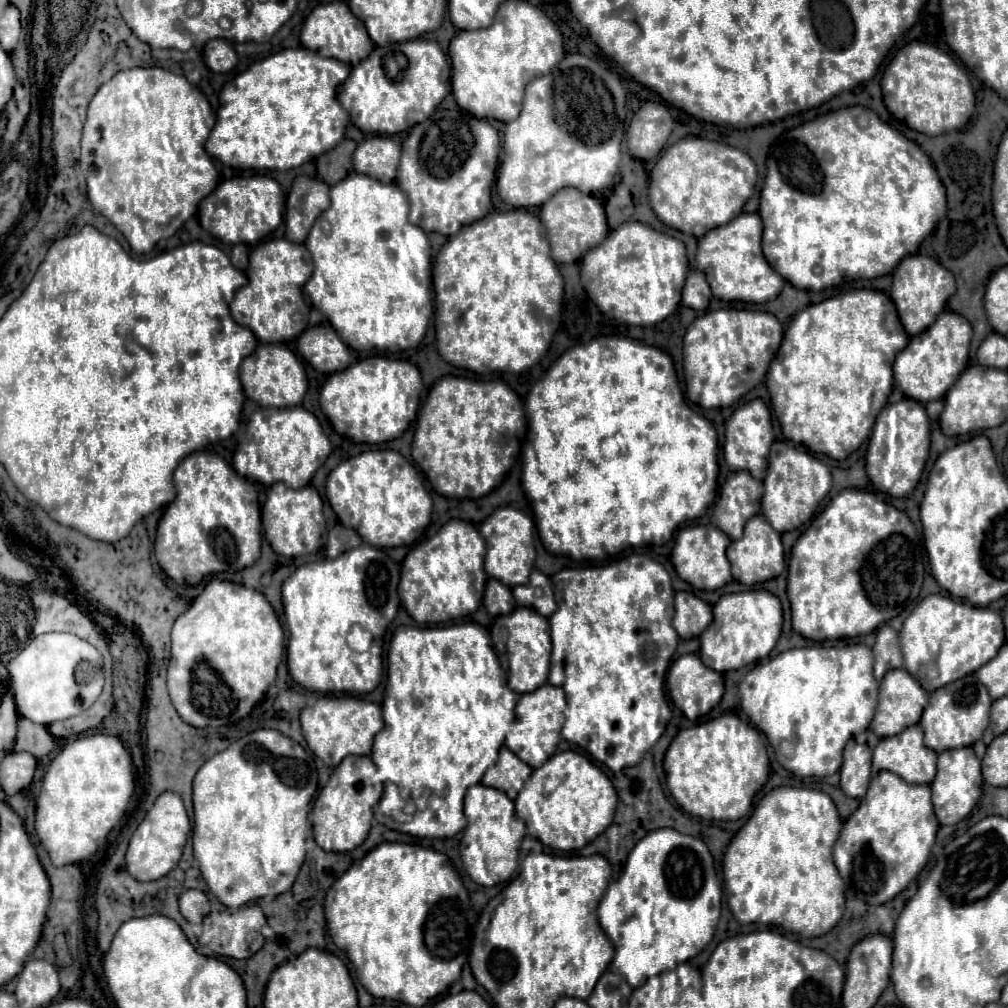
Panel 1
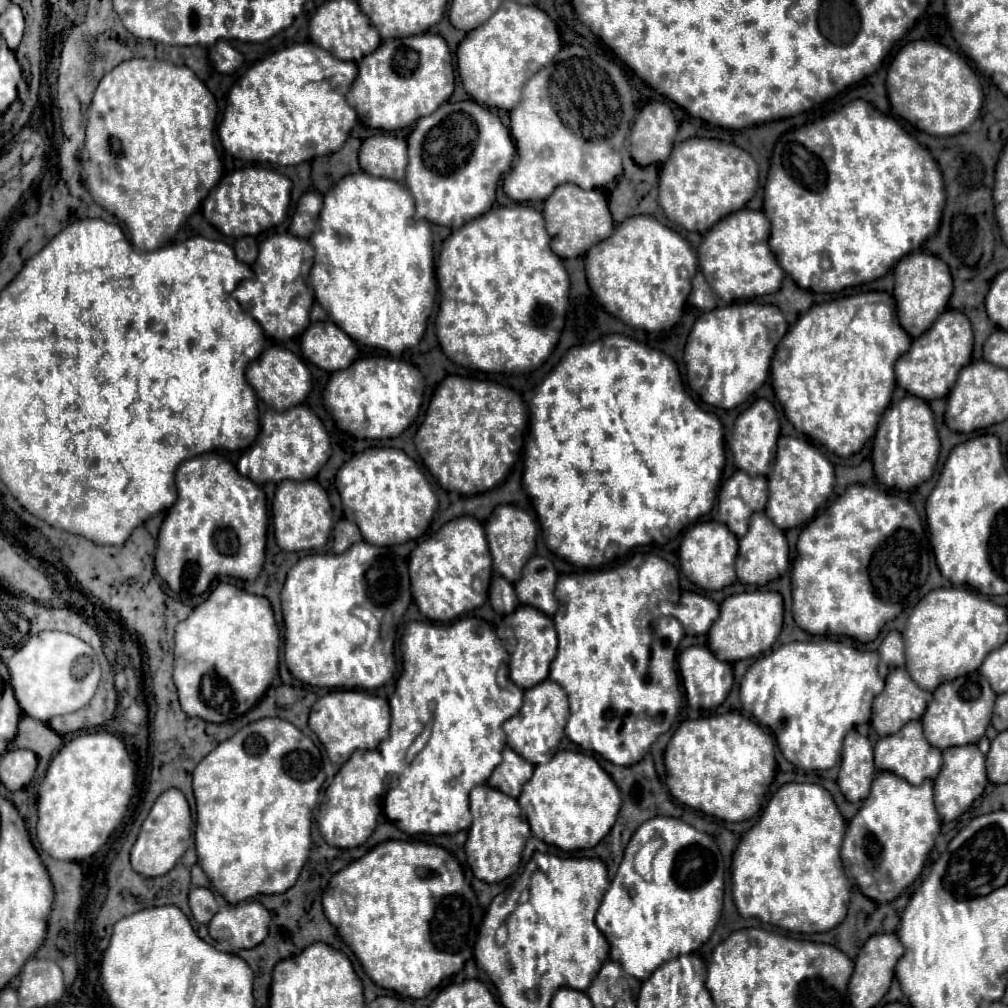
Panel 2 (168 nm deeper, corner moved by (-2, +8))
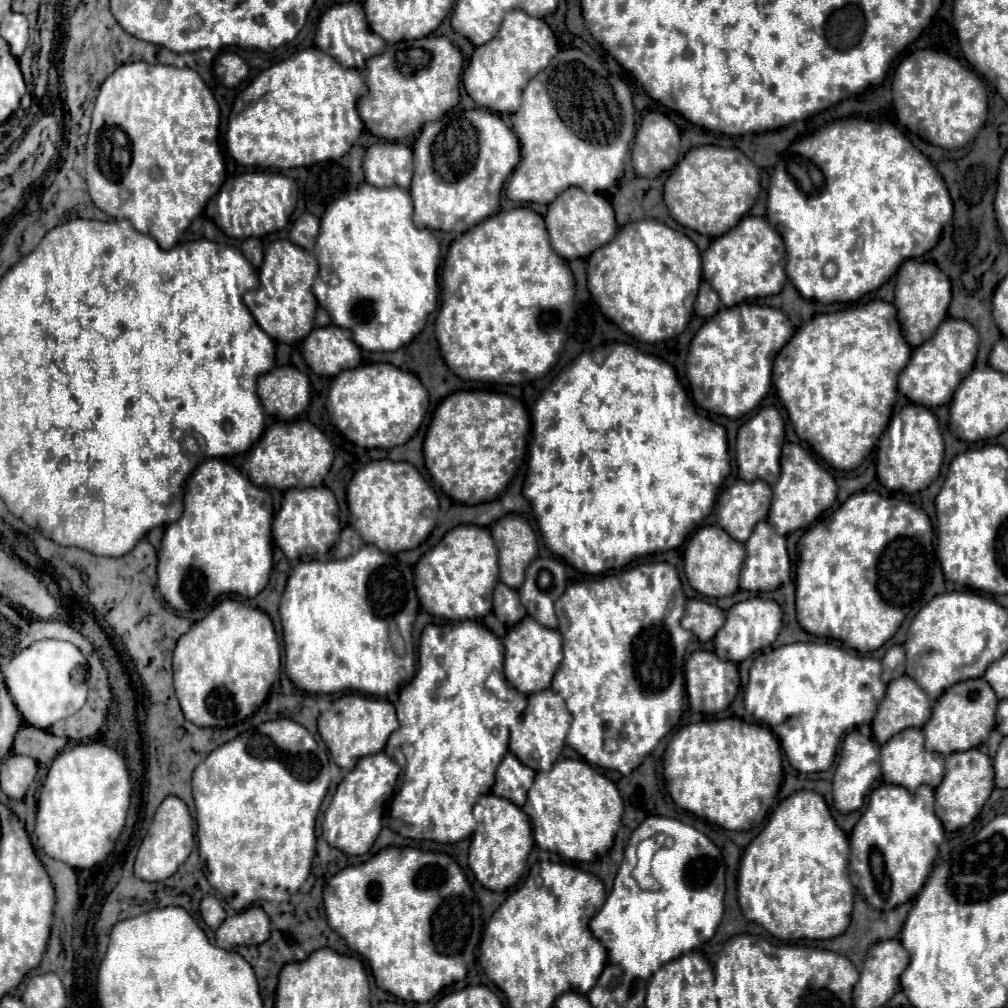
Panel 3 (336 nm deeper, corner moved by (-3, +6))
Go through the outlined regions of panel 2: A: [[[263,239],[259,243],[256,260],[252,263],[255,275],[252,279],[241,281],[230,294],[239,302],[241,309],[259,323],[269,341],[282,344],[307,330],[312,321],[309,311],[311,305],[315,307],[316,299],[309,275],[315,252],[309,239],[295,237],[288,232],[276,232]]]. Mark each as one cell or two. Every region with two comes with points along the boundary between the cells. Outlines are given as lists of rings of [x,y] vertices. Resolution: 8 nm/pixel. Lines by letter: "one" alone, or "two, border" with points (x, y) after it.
A: one

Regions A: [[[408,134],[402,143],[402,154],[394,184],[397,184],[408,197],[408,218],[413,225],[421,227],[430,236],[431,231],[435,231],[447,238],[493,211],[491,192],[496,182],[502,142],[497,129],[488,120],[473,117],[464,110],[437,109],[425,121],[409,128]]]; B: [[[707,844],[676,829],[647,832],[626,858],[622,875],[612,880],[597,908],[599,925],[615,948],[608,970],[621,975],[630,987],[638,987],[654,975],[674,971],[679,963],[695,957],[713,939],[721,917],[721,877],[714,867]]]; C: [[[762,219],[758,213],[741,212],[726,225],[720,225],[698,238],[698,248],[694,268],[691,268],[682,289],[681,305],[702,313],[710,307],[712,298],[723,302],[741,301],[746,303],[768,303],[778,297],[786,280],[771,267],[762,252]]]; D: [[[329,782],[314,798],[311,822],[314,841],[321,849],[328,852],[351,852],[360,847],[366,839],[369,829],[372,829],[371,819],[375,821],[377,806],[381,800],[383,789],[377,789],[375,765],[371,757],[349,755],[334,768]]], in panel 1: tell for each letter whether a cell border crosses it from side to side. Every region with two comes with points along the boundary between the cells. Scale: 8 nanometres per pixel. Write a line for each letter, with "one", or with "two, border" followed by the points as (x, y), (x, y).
A: one
B: one
C: two, border (694, 268), (707, 281), (713, 296)
D: one

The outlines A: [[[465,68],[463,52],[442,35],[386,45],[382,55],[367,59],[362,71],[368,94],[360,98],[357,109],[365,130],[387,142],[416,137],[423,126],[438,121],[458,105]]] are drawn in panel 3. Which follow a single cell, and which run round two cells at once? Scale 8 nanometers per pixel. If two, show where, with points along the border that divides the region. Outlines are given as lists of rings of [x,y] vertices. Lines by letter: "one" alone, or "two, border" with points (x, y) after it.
A: one

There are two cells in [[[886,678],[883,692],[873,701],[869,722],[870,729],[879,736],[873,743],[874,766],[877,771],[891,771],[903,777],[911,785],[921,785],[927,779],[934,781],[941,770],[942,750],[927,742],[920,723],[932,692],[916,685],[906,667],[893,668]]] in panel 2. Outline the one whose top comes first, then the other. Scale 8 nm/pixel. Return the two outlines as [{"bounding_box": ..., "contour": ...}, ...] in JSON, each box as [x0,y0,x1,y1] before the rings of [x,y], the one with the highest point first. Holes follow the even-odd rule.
[{"bounding_box":[869,667,932,737],"contour":[[[906,667],[893,668],[886,678],[883,692],[873,701],[872,717],[869,722],[870,729],[874,730],[879,737],[899,732],[907,722],[921,720],[932,698],[932,692],[916,685]]]},{"bounding_box":[874,720,942,785],"contour":[[[920,720],[907,722],[899,732],[879,737],[874,746],[874,766],[877,771],[891,771],[903,777],[911,785],[921,785],[923,781],[939,776],[942,766],[942,750],[927,742]]]}]

